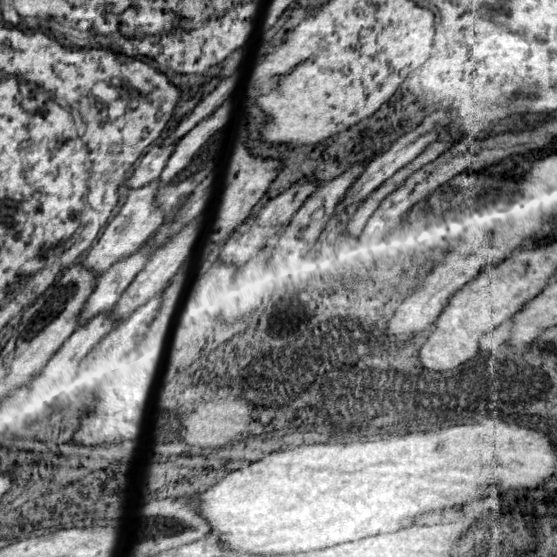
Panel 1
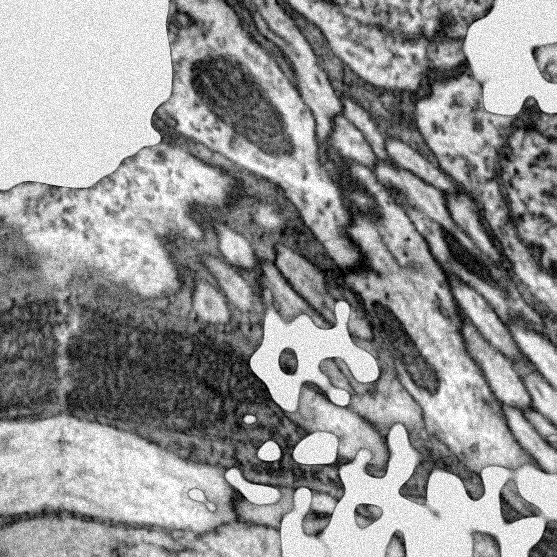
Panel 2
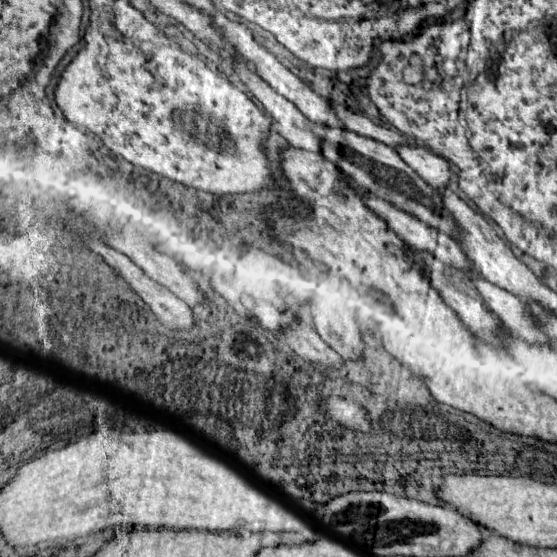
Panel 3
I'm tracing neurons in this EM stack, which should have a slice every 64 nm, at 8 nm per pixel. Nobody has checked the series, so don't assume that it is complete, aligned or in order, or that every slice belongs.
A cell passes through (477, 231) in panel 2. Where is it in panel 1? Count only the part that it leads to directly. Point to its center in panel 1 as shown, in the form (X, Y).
(149, 168)

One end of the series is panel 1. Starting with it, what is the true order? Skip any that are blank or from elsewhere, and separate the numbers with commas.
1, 3, 2

